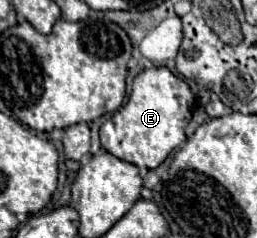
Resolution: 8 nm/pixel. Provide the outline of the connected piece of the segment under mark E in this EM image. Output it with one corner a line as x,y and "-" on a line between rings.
167,67
145,69
135,77
129,101
101,125
101,145
139,169
155,169
173,149
185,143
185,127
193,117
193,109
195,95
181,77
175,77

